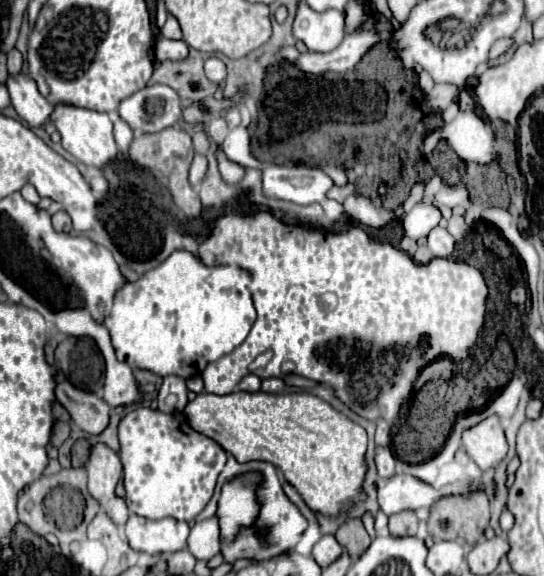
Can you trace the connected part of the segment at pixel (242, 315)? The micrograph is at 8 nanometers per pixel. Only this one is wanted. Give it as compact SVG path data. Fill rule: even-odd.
M188 250L172 252L160 266L144 272L136 282L126 282L112 302L110 312L104 318L104 326L110 332L112 346L120 362L130 364L132 368L150 370L156 376L176 374L184 380L200 376L208 362L230 354L256 322L256 308L250 292L252 276L230 264L206 266L196 254Z

